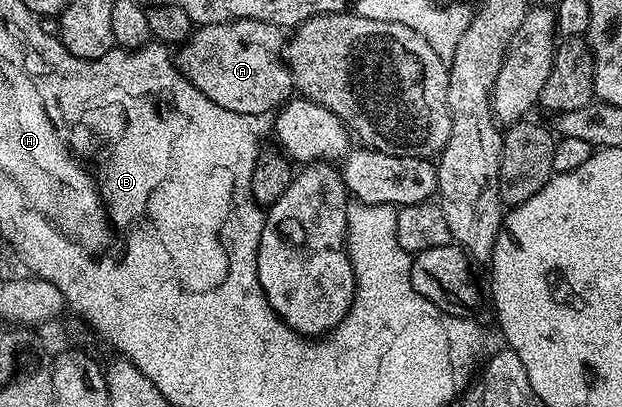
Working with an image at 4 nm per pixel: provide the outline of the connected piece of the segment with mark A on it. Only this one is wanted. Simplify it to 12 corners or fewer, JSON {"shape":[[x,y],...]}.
{"shape":[[229,21],[177,46],[180,72],[228,111],[295,92],[279,26]]}

